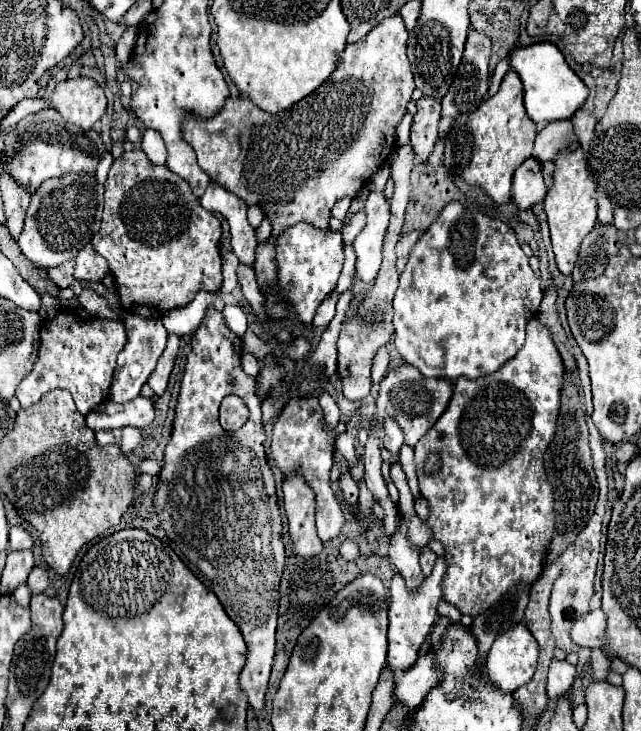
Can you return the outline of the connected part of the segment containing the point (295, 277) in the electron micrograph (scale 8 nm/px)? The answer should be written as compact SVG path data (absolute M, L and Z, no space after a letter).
M296 224L288 230L284 230L284 234L276 240L276 260L278 260L278 288L280 288L280 294L286 296L290 300L290 304L294 306L300 322L305 325L312 324L312 318L316 314L316 308L318 304L336 288L336 282L338 282L338 276L340 276L340 270L342 270L342 264L344 264L344 250L342 250L342 236L340 232L328 232L324 234L324 230L318 230L310 224Z

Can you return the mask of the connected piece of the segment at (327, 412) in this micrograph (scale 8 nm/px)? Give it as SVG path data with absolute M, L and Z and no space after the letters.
M323 392L319 397L319 404L324 412L324 420L330 430L334 432L335 437L339 436L336 433L336 426L340 422L340 410L336 405L335 400L326 392Z

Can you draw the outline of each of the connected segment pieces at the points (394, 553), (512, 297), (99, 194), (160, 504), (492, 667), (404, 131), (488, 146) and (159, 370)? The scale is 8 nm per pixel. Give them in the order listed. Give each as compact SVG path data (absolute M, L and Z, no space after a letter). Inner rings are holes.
M400 514L400 526L398 526L398 530L390 538L388 556L390 556L392 564L398 568L398 572L404 576L406 586L410 590L414 590L414 588L418 588L422 584L424 574L422 574L420 564L418 564L420 548L408 542L408 520L402 514Z
M450 202L444 206L440 216L414 244L410 258L400 274L400 284L394 296L396 350L408 364L416 366L428 378L456 380L460 376L480 378L484 374L492 374L520 350L524 344L526 322L538 314L538 306L542 302L540 278L532 272L528 256L522 252L514 230L498 218L470 214L474 232L470 228L470 234L464 236L468 238L464 240L464 246L470 248L470 254L456 254L454 248L460 246L452 246L452 234L464 216L466 210L460 202Z
M74 172L60 178L50 178L32 194L24 228L18 238L20 250L30 262L42 268L58 266L60 262L74 260L92 234L100 228L104 204L104 186L96 180L94 172Z
M208 310L204 322L198 326L198 330L194 332L194 338L192 338L192 350L186 358L186 368L184 368L184 376L182 376L182 388L180 388L180 396L178 396L178 406L176 406L176 418L174 418L174 428L172 428L172 436L170 436L170 442L166 446L166 452L164 452L164 466L160 470L160 476L158 476L158 484L156 484L156 492L154 492L154 508L156 508L156 514L162 522L162 528L166 530L168 538L182 550L182 554L212 582L212 590L214 594L218 596L218 600L222 602L226 614L238 624L238 628L242 630L244 634L244 640L248 644L248 656L246 656L246 666L240 674L240 686L242 690L248 694L248 702L252 706L252 710L256 714L260 714L264 710L264 694L266 694L266 688L268 688L268 678L270 678L270 668L272 668L272 658L274 658L274 634L276 634L276 618L278 618L278 584L280 584L280 578L282 578L282 570L284 570L284 540L282 540L282 520L280 520L280 510L278 510L278 504L276 504L276 488L274 488L274 474L272 474L272 468L266 460L266 448L264 448L264 442L266 442L266 432L262 428L262 410L260 410L260 398L256 394L256 380L246 376L240 368L240 354L242 354L242 340L240 336L236 336L226 324L224 324L224 318L222 318L222 312L218 310ZM228 394L236 394L240 396L248 410L250 410L250 418L248 422L238 430L238 432L232 432L228 434L220 422L218 422L218 408L220 408L220 402L224 396Z
M520 624L496 638L486 658L486 674L500 692L510 694L532 680L536 660L536 640L530 630Z
M406 114L402 118L402 122L398 124L396 128L396 140L398 140L398 146L404 146L408 140L410 140L410 124L412 124L412 116Z
M508 70L498 92L482 102L468 116L468 122L462 124L462 118L456 120L444 136L444 166L448 166L452 174L462 176L470 186L480 186L496 204L510 200L514 170L532 156L534 138L538 134L522 100L522 80L516 70Z
M170 334L170 336L168 336L166 350L162 352L162 356L160 356L160 360L158 360L158 364L156 364L154 372L152 372L152 376L148 378L150 388L152 388L158 396L162 396L164 390L166 390L168 376L170 376L170 372L172 372L174 358L176 358L176 352L178 352L178 342L180 342L180 340L178 340L176 334Z

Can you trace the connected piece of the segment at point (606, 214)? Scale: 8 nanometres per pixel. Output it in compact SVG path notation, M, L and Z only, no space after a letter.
M600 196L598 200L598 220L604 224L612 222L612 200L608 196Z

